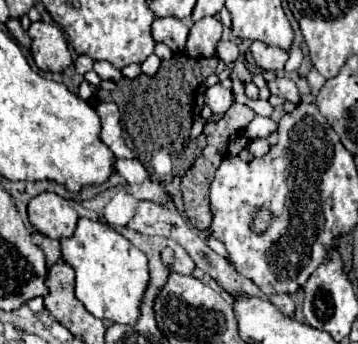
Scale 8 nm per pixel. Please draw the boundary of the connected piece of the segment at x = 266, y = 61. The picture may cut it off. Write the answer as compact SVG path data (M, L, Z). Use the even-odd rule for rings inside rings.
M252 42L250 52L256 60L256 64L268 72L280 72L284 70L284 64L288 60L288 52L276 46L268 46L264 42Z

